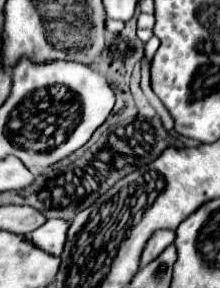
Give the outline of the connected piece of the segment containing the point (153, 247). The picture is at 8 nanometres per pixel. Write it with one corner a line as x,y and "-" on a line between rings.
159,230
157,234
153,234
153,238
147,242
147,246
141,254
141,266
147,266
149,262
153,262
173,242
175,242
175,232
173,230

